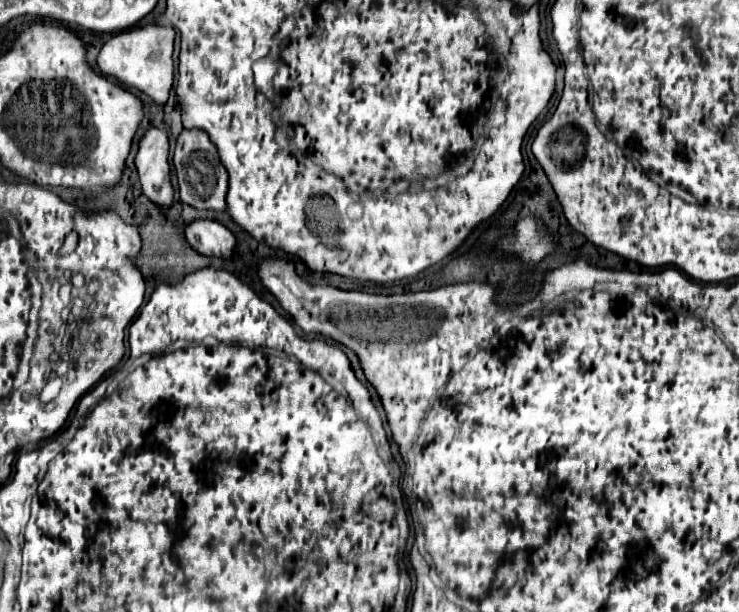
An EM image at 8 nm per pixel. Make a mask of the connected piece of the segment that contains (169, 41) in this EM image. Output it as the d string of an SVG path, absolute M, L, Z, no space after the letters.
M147 24L139 28L129 28L111 36L101 52L97 66L103 74L115 76L127 86L133 86L147 96L151 96L157 104L165 104L173 86L173 42L175 42L175 28Z

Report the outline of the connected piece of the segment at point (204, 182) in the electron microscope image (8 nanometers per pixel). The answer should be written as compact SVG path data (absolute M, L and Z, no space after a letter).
M183 130L181 136L177 138L177 148L175 148L175 170L177 170L177 180L179 180L179 196L185 204L193 206L195 210L215 210L215 212L225 212L225 196L229 188L229 178L227 170L223 168L217 148L211 144L209 136L199 130Z

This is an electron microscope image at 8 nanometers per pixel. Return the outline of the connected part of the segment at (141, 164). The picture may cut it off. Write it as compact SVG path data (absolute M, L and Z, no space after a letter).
M149 128L139 144L139 154L135 158L143 194L167 212L173 204L173 186L169 178L169 142L163 128Z

